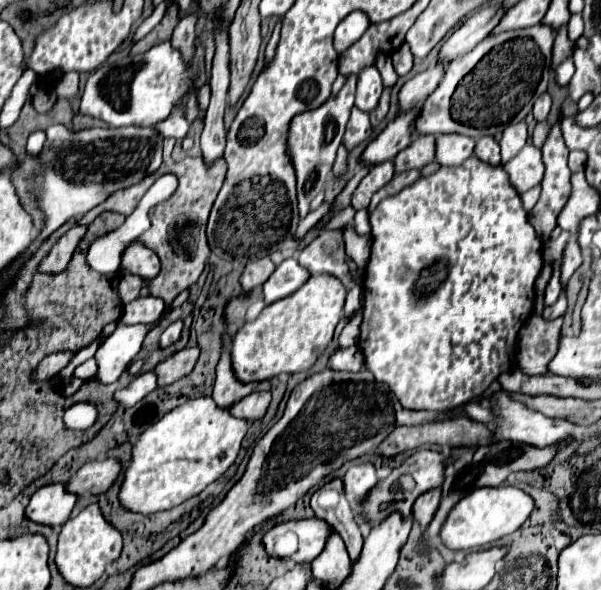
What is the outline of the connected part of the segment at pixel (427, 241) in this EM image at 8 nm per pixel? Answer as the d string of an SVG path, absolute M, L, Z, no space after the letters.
M475 155L469 157L459 167L441 167L437 173L429 177L417 179L413 185L405 187L397 195L381 201L371 213L371 257L365 269L365 295L363 295L363 323L359 335L359 347L365 355L365 369L369 369L377 381L389 385L389 389L397 395L405 409L429 409L429 411L443 411L459 407L473 397L481 395L503 371L515 367L515 359L509 355L507 345L515 345L519 329L533 313L535 303L535 279L543 267L541 249L543 243L537 239L535 229L527 221L527 211L521 205L519 193L511 187L507 173L501 165L485 165Z

